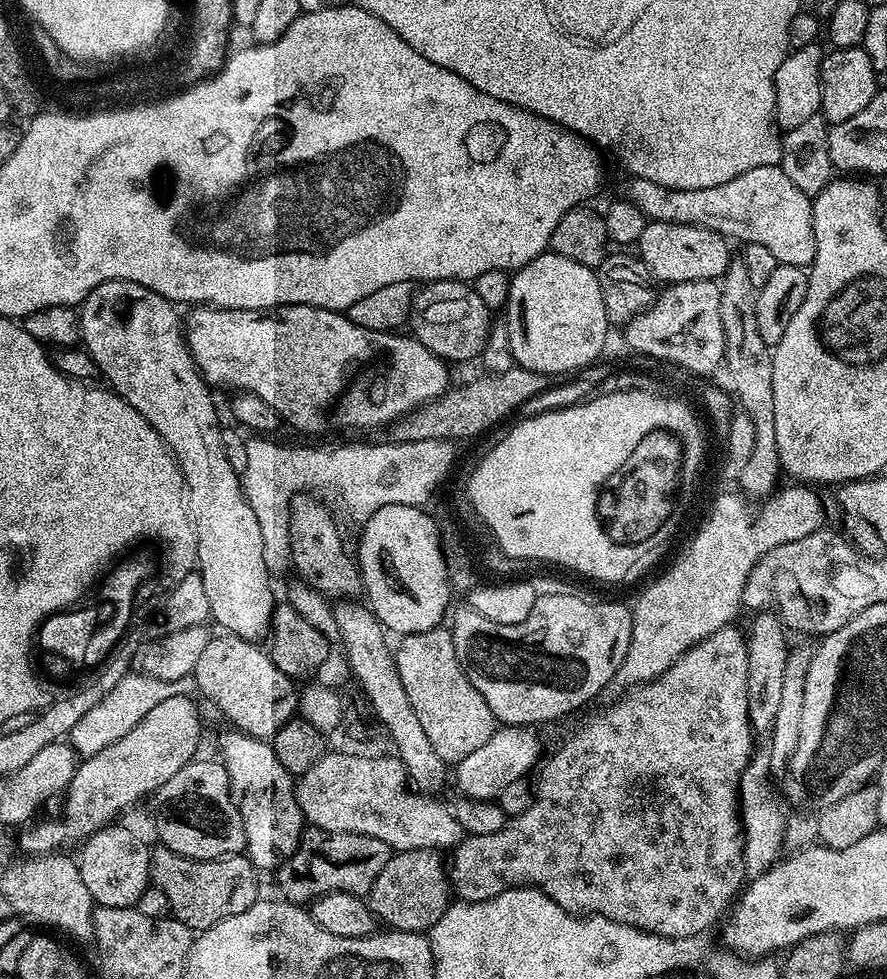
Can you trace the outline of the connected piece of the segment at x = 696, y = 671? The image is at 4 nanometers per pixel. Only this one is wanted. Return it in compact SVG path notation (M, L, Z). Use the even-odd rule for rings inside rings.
M729 626L726 628L719 628L714 634L707 636L702 642L698 642L690 650L686 650L686 654L682 654L678 658L678 662L674 662L674 666L670 666L670 670L666 670L656 680L651 680L648 684L639 685L631 690L625 691L621 700L613 702L609 708L601 710L597 716L592 716L568 741L564 746L557 750L548 761L545 759L539 765L538 773L540 772L540 781L535 781L534 784L534 799L530 810L526 810L526 814L518 814L511 817L507 821L504 828L498 830L494 834L478 834L477 836L465 835L464 839L456 845L454 851L450 856L450 863L447 865L448 882L453 893L456 892L461 901L464 902L482 902L494 898L498 894L502 894L511 888L538 888L544 892L551 900L558 902L558 906L562 906L562 910L566 910L571 916L605 916L619 924L626 926L634 926L640 932L649 932L650 934L658 934L659 936L668 936L670 938L686 938L687 936L698 936L707 933L708 927L719 921L721 917L729 911L730 905L735 901L736 897L740 895L745 883L746 875L743 864L743 844L744 844L744 830L741 827L740 816L740 779L742 778L743 770L748 764L750 754L754 750L754 733L752 725L748 722L748 645L746 643L746 636L743 631L739 632L736 626Z

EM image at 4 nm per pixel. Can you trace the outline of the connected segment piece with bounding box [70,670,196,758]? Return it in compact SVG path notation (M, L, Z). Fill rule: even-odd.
M133 670L122 678L122 682L118 682L118 686L114 686L114 690L110 690L110 694L106 694L106 698L102 698L102 702L98 702L98 706L94 706L94 710L90 710L80 719L78 726L74 726L70 743L76 749L77 757L98 754L98 750L106 750L106 746L130 734L130 730L134 730L134 726L138 726L138 722L142 722L142 718L146 718L146 714L150 714L150 710L154 710L158 702L195 692L195 675L183 676L177 680L159 680L153 676L145 676L139 670Z

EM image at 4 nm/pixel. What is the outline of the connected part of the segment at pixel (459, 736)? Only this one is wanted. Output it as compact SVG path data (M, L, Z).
M447 627L431 628L425 632L411 632L394 648L398 675L410 698L415 716L422 722L423 732L430 738L439 758L455 766L473 750L481 748L495 734L496 715L486 706L486 698L478 694L474 682L466 678L454 650L454 638Z

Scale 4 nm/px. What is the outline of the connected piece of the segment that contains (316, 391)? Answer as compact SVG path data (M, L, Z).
M286 304L267 310L230 310L229 308L196 306L189 312L192 313L186 316L188 349L204 381L210 386L225 384L226 387L232 388L231 390L252 392L254 395L258 395L272 408L273 412L280 416L285 425L293 424L294 427L301 428L306 434L316 434L316 424L320 424L320 408L324 408L324 404L328 404L328 400L332 400L332 396L336 396L336 388L340 388L340 380L344 380L344 372L348 372L348 368L352 368L352 364L356 364L356 360L360 360L360 356L368 356L368 336L364 336L364 328L350 322L344 312L332 312L328 308L315 308L309 304Z

